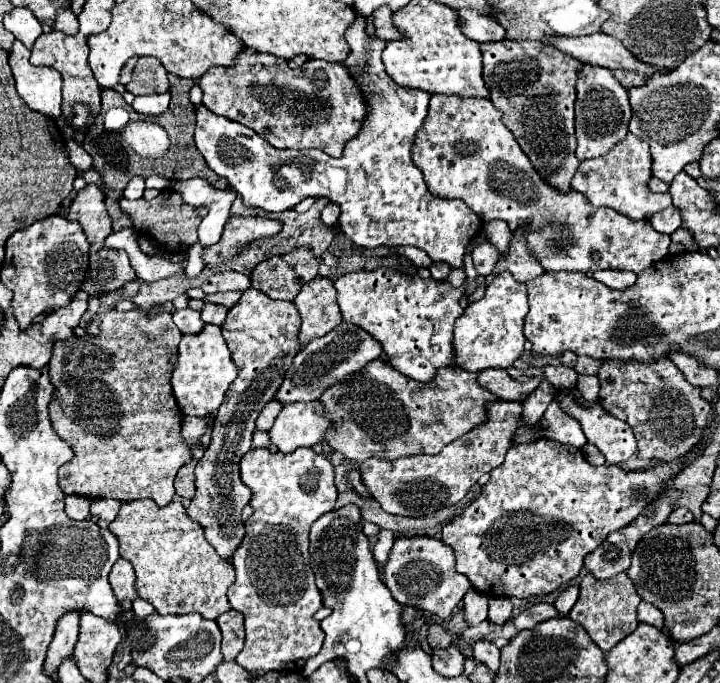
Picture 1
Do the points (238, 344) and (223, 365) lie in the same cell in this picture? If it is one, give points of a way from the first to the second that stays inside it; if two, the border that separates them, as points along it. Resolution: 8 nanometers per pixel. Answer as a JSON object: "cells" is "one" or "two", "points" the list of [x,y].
{"cells":"two","points":[[220,405],[224,402],[226,393],[238,374],[231,351],[228,349],[222,335],[221,326]]}

